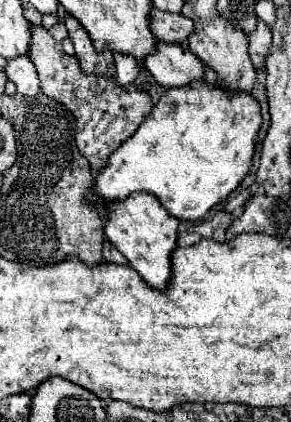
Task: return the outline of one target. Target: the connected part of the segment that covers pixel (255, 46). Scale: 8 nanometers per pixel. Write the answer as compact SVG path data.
M260 21L258 23L258 29L248 37L250 41L250 47L248 47L248 53L250 53L250 59L254 63L256 69L262 69L264 67L264 61L270 53L270 47L272 47L272 33L270 33L270 27Z

